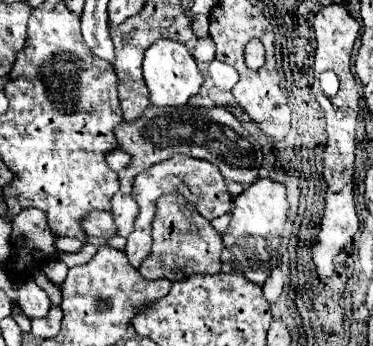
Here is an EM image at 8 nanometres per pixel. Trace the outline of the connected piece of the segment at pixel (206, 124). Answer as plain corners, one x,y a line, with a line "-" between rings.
189,104
179,108
155,108
147,106
147,112
135,124
119,124
119,150
127,152
131,156
131,168
119,172
119,192
111,198
111,214
117,226
119,236
129,236
133,232
135,216
139,214
139,208
131,196
131,182
139,172
145,172
157,162
163,162
175,154
173,146
167,146
167,140
181,140
181,154
207,160
215,164
225,180
239,182
239,184
251,184
259,176
259,168
263,162
261,144
259,140
245,130
245,126
223,106
213,108
193,108

